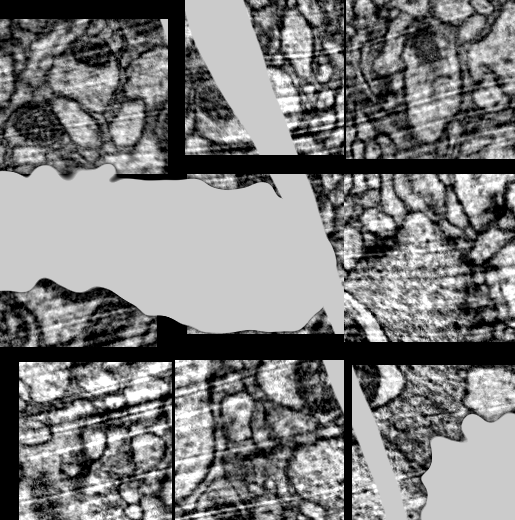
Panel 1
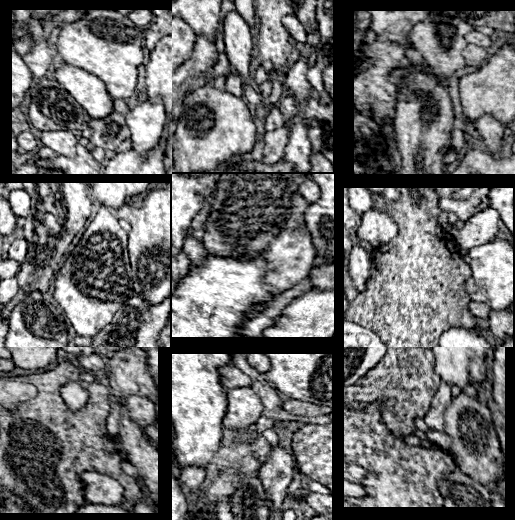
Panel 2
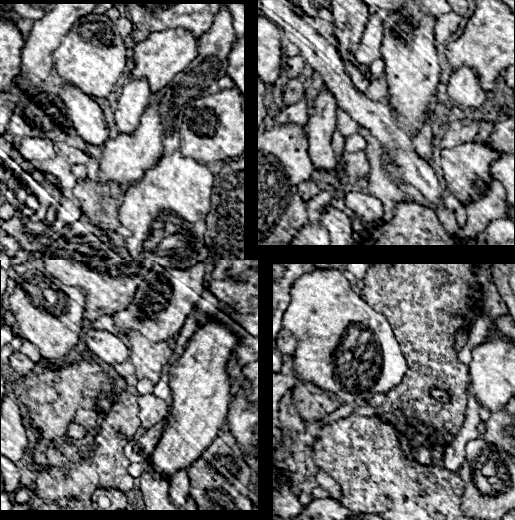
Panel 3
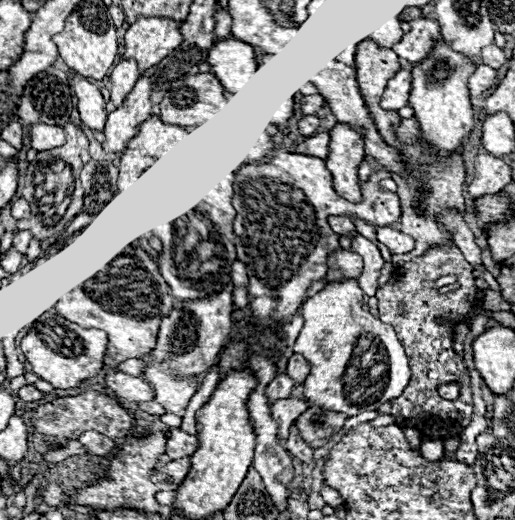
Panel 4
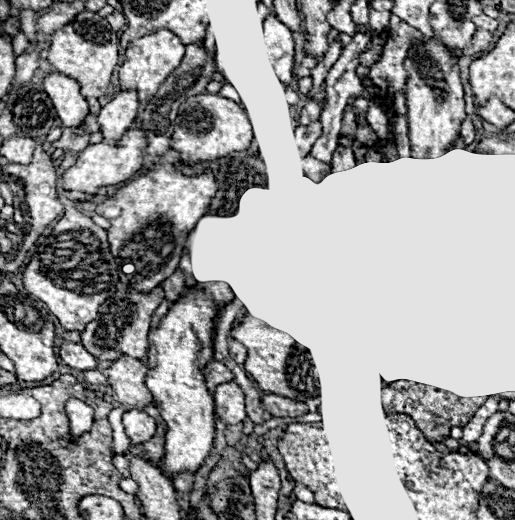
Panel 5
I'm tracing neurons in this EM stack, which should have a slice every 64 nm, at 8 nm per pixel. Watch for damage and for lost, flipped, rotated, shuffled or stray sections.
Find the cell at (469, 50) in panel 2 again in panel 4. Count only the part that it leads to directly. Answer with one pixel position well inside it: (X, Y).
(484, 77)

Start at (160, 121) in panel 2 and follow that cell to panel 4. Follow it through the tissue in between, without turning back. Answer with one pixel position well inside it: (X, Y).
(124, 79)

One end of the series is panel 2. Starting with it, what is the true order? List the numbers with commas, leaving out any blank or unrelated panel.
2, 5, 1, 3, 4

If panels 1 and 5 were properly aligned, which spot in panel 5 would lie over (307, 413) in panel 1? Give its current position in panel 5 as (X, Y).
(297, 401)

